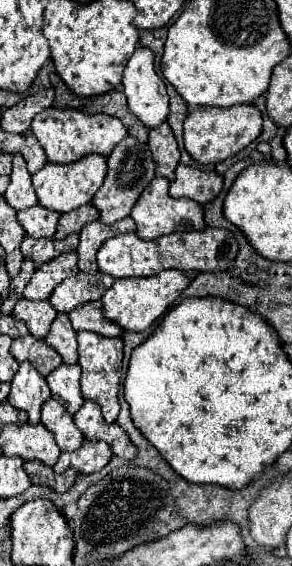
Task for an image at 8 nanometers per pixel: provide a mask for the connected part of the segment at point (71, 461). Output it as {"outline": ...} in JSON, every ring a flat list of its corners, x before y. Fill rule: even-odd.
{"outline":[[84,441,80,449,72,453,60,453,54,471,64,473,68,467,74,467,80,473,100,471,112,459,112,449,104,441]]}

